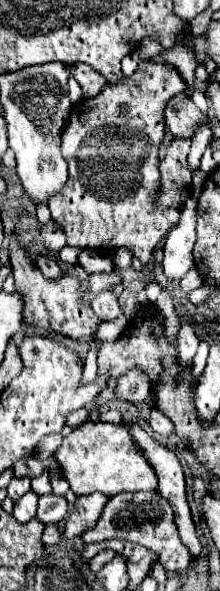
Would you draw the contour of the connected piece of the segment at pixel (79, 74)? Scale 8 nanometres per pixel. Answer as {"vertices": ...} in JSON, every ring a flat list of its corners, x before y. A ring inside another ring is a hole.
{"vertices":[[73,65,71,75,81,85,85,97,95,97,105,87,105,79,97,71,93,71,91,65]]}

